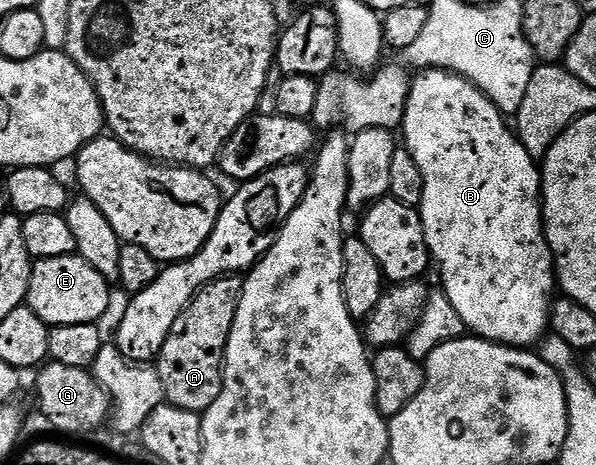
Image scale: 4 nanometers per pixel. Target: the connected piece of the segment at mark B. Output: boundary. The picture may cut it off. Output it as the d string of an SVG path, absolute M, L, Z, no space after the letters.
M427 69L412 78L407 108L403 114L401 134L403 134L404 140L402 139L402 142L408 153L413 157L413 161L417 161L417 165L421 169L421 177L425 177L425 197L417 210L423 218L425 241L427 248L431 250L431 258L437 267L439 263L439 275L443 278L441 290L449 297L449 301L453 301L453 309L457 309L457 317L461 317L464 328L472 336L488 339L491 343L502 343L505 347L534 348L543 336L548 334L553 299L547 294L553 289L556 290L557 287L555 260L551 257L547 237L543 233L540 164L533 157L529 157L525 145L519 140L518 134L509 126L503 112L498 111L487 100L485 93L481 93L481 89L477 89L468 79L463 79L460 75L453 74L452 71Z

